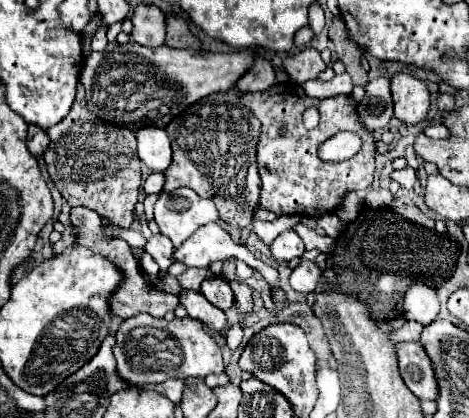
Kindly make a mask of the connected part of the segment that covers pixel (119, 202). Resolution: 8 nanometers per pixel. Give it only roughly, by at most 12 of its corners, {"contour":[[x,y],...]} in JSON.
{"contour":[[87,109],[45,131],[45,165],[71,207],[129,227],[137,139]]}

